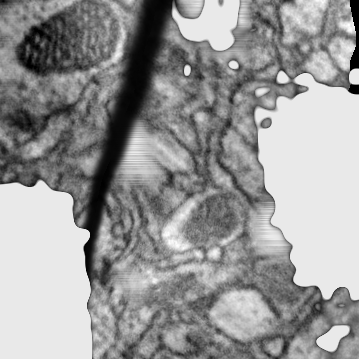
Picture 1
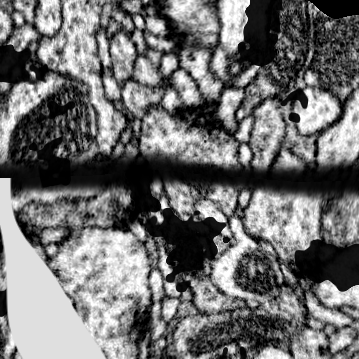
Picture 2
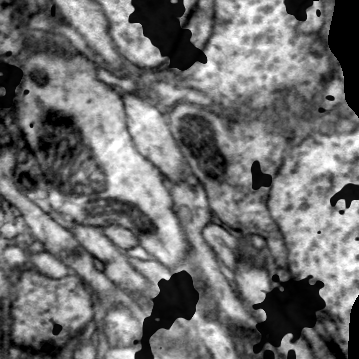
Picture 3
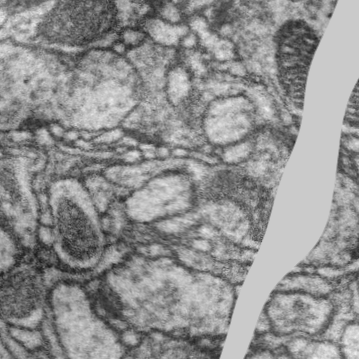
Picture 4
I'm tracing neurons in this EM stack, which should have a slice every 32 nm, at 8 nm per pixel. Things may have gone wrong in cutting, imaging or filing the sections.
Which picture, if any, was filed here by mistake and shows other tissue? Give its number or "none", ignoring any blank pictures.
3

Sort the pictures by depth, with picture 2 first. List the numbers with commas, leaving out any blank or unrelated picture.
2, 1, 4

